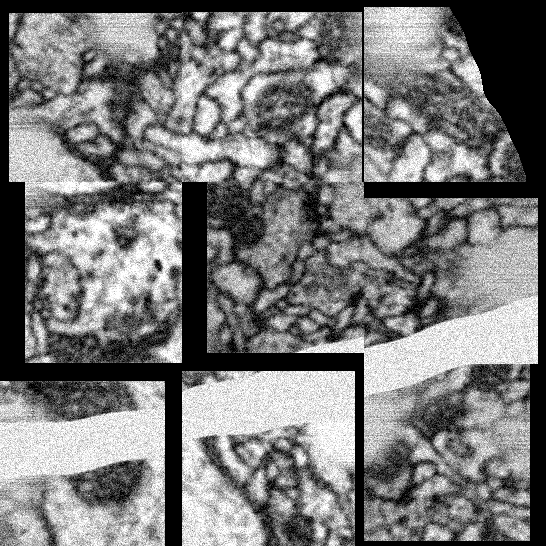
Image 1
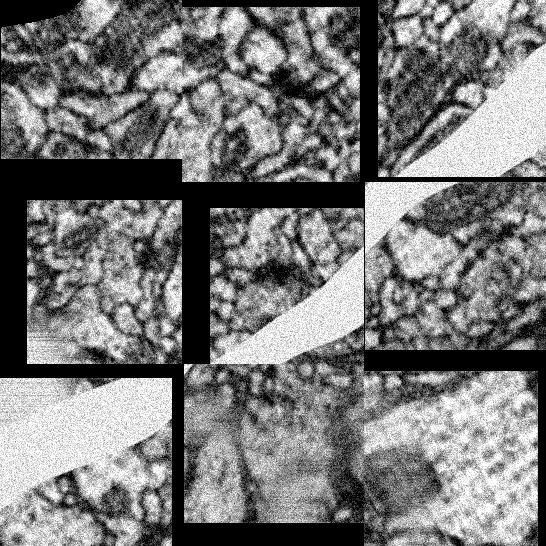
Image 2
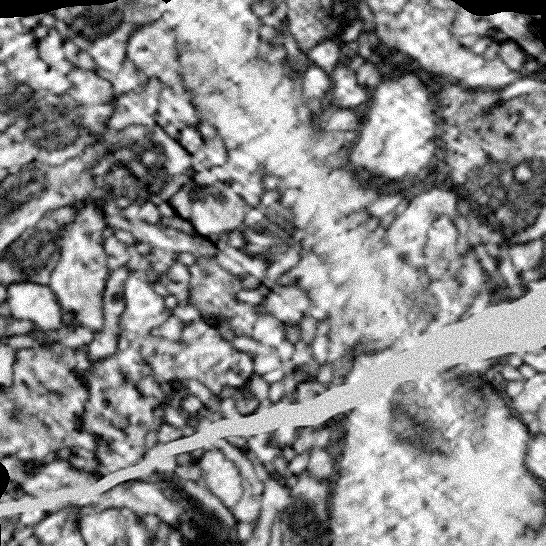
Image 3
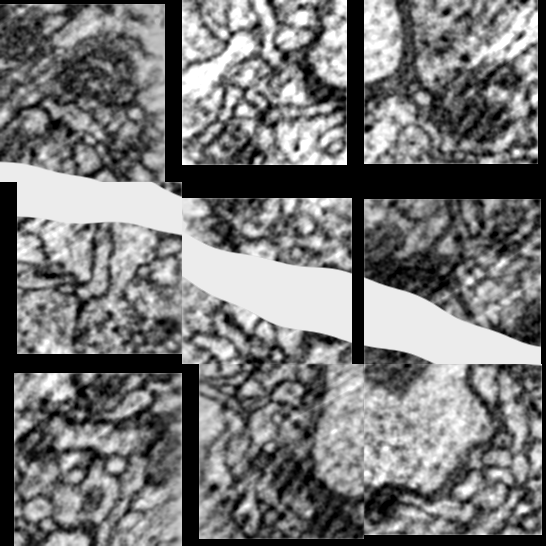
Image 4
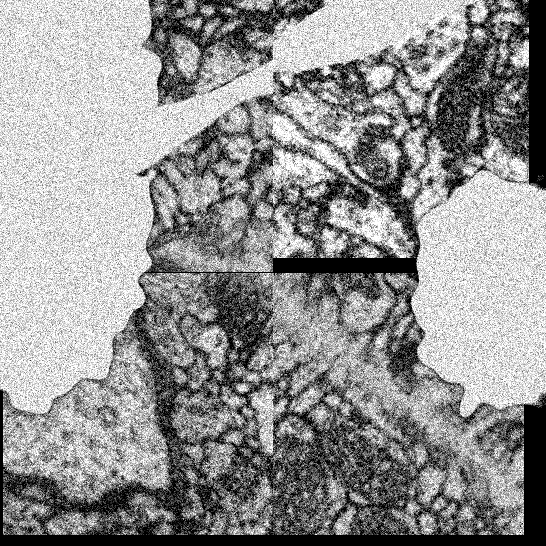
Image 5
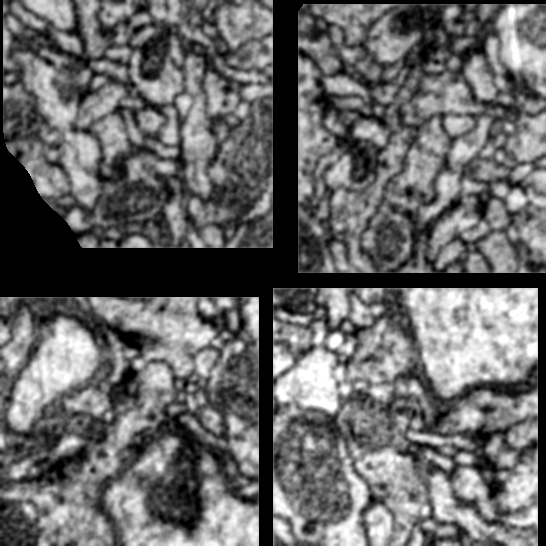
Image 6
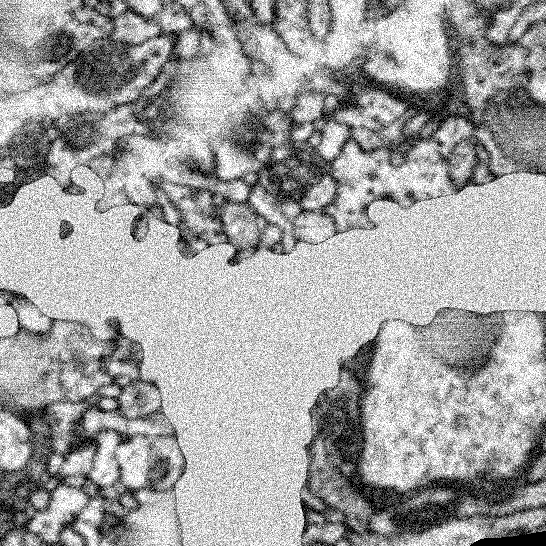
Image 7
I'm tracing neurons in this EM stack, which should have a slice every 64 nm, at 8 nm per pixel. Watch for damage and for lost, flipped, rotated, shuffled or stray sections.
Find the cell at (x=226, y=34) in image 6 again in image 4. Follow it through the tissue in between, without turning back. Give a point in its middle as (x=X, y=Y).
(x=163, y=272)

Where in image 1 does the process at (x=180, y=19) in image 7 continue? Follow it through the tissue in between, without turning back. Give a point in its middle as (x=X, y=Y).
(x=255, y=28)

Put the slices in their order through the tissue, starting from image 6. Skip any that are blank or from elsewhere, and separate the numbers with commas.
6, 5, 2, 1, 4, 3, 7

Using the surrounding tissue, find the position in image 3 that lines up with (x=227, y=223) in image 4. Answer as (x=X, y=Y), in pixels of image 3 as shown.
(x=260, y=273)

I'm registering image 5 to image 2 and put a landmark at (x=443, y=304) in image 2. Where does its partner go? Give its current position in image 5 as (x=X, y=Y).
(x=229, y=430)

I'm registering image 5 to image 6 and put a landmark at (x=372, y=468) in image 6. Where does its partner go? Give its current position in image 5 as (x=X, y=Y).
(x=263, y=518)

